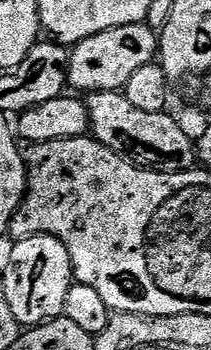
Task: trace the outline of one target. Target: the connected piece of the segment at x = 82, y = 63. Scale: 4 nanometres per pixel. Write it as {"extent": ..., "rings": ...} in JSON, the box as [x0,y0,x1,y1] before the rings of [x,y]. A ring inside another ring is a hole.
{"extent":[69,23,159,94],"rings":[[[147,23],[140,25],[124,25],[107,31],[99,31],[99,35],[91,35],[78,45],[72,46],[69,55],[69,80],[82,94],[116,93],[124,90],[127,79],[139,71],[139,67],[154,64],[159,53],[159,33]]]}

